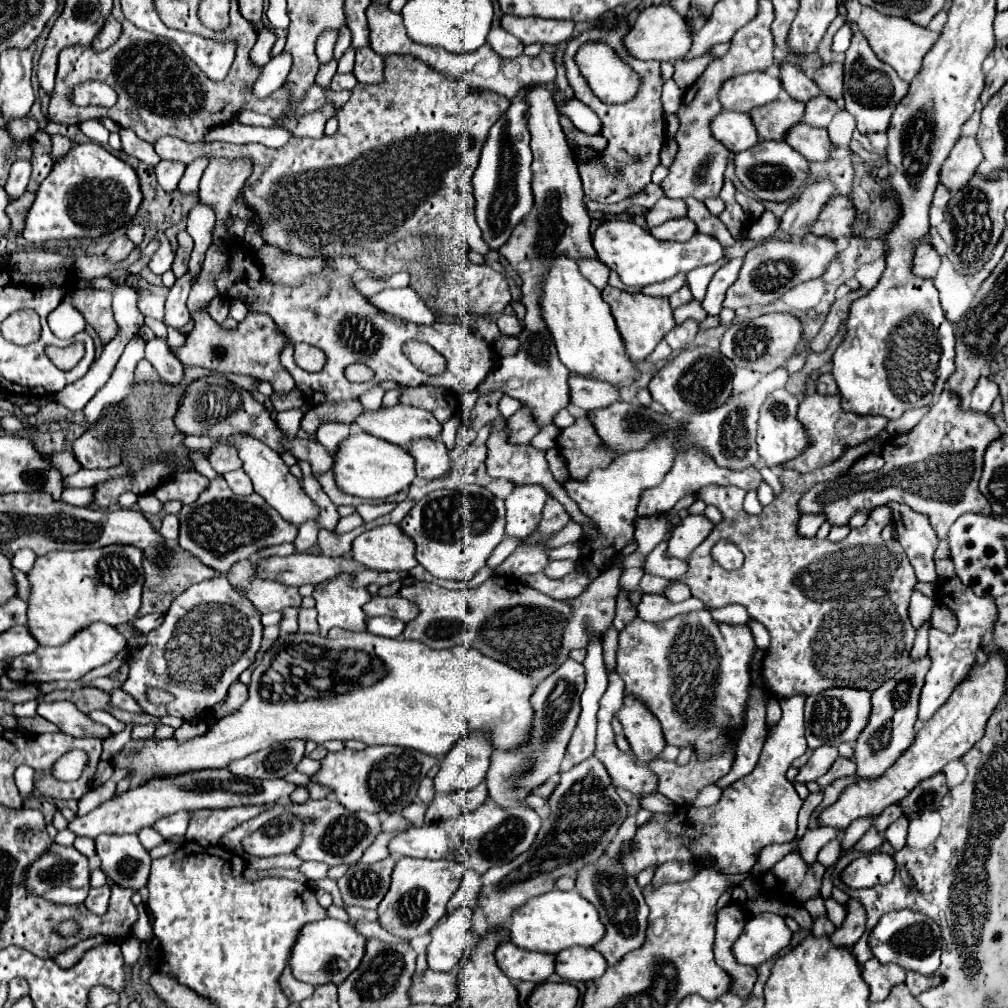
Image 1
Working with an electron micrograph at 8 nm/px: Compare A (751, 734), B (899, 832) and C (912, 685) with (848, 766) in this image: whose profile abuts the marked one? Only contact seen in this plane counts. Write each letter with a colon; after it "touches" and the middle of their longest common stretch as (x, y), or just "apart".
A: apart
B: apart
C: touches (855, 765)

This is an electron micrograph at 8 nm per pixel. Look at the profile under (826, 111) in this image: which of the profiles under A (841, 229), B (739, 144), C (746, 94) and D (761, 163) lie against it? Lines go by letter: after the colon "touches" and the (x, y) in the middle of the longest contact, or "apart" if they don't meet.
A: apart
B: apart
C: apart
D: apart

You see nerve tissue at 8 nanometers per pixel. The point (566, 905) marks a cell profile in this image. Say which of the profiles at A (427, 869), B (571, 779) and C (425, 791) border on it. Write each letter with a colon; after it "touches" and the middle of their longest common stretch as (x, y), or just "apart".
A: apart
B: touches (525, 902)
C: apart

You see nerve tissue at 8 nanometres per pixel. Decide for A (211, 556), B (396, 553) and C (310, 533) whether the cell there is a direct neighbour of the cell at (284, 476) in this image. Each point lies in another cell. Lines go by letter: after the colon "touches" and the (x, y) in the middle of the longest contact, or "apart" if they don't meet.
A: touches (275, 509)
B: apart
C: touches (307, 521)

